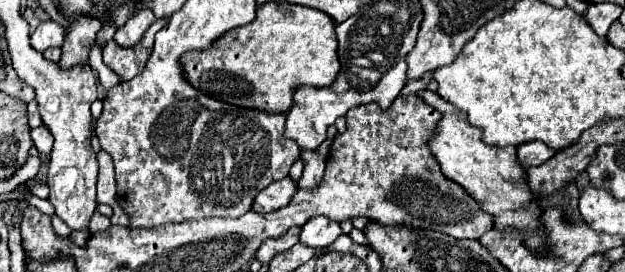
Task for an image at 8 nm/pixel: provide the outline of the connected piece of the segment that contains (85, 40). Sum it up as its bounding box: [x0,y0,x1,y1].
[60,18,102,68]

